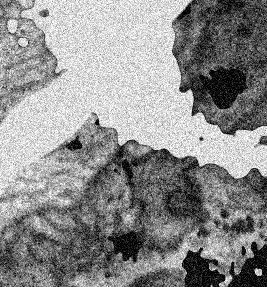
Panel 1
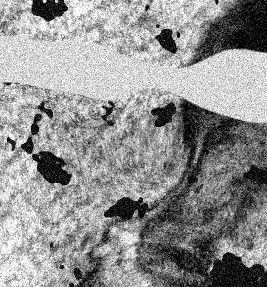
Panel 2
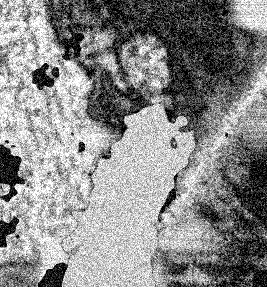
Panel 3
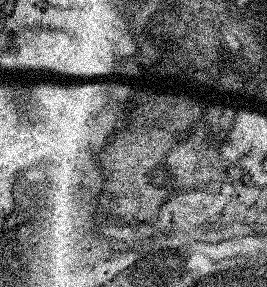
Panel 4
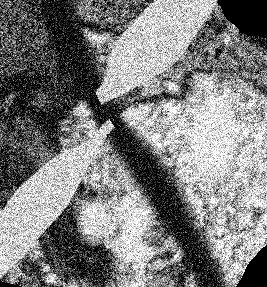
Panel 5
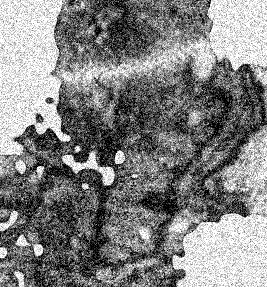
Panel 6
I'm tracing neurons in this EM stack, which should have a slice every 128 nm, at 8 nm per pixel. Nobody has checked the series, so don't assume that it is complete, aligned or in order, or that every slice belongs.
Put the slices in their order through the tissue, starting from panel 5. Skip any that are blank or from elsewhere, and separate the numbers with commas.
5, 3, 6, 4, 1, 2

